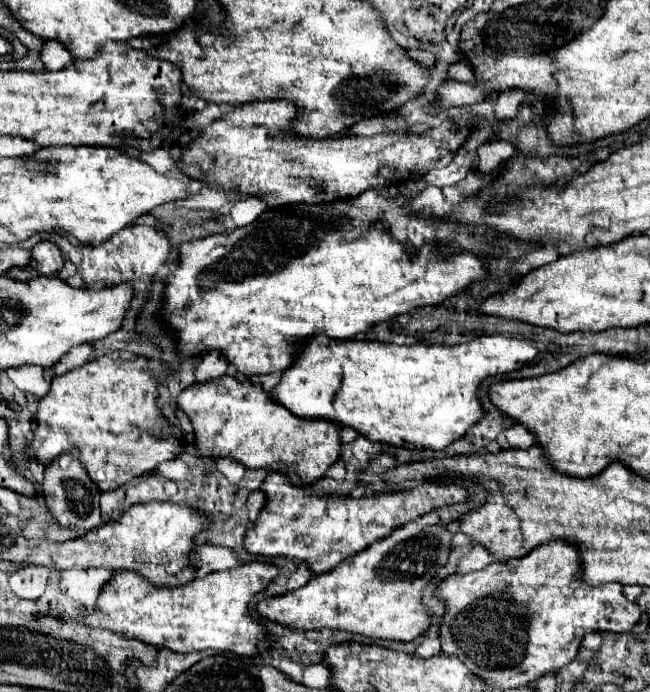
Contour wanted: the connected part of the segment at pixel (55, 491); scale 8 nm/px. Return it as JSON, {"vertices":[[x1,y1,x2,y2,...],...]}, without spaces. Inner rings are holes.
{"vertices":[[73,448,71,452,57,456,51,464,47,464,41,490,43,490,49,512,61,526,91,530,101,524,101,518,99,518,99,494,101,492,99,488,95,488,95,484,91,484,91,478,87,476,83,462,79,460,79,450]]}

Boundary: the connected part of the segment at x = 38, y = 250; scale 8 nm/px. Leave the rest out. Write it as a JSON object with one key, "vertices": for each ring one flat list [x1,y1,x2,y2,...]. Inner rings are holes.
{"vertices":[[47,240,33,246,31,258,33,260,29,266,13,268,9,272,9,276,17,278,17,280,31,280,37,276,53,276,65,264,65,258,63,258,63,252,59,250,59,246,55,246,53,242,47,242]]}

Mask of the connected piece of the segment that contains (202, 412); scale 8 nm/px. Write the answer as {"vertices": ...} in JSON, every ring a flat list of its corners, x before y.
{"vertices":[[233,374,185,388,177,398,177,406,191,418,201,456,233,456,247,468,265,468,271,462,283,460,295,466,305,484,323,478,327,468,341,456,339,424,331,424,329,420,303,420,271,400,271,394,261,384,251,380,241,382]]}

